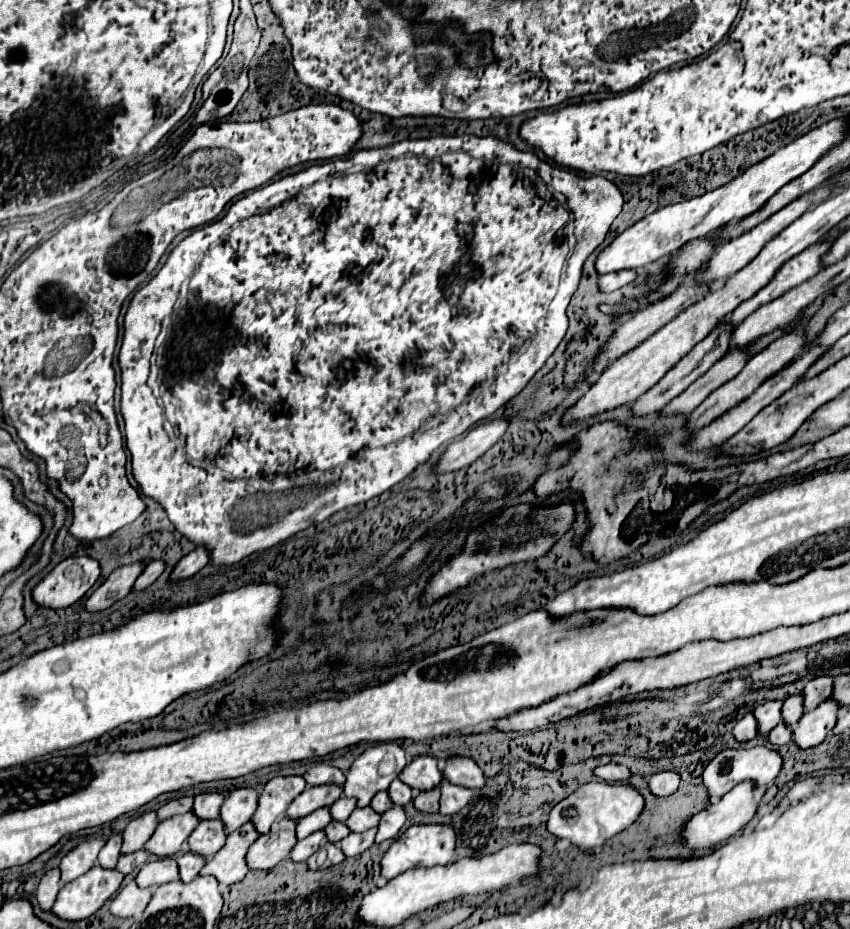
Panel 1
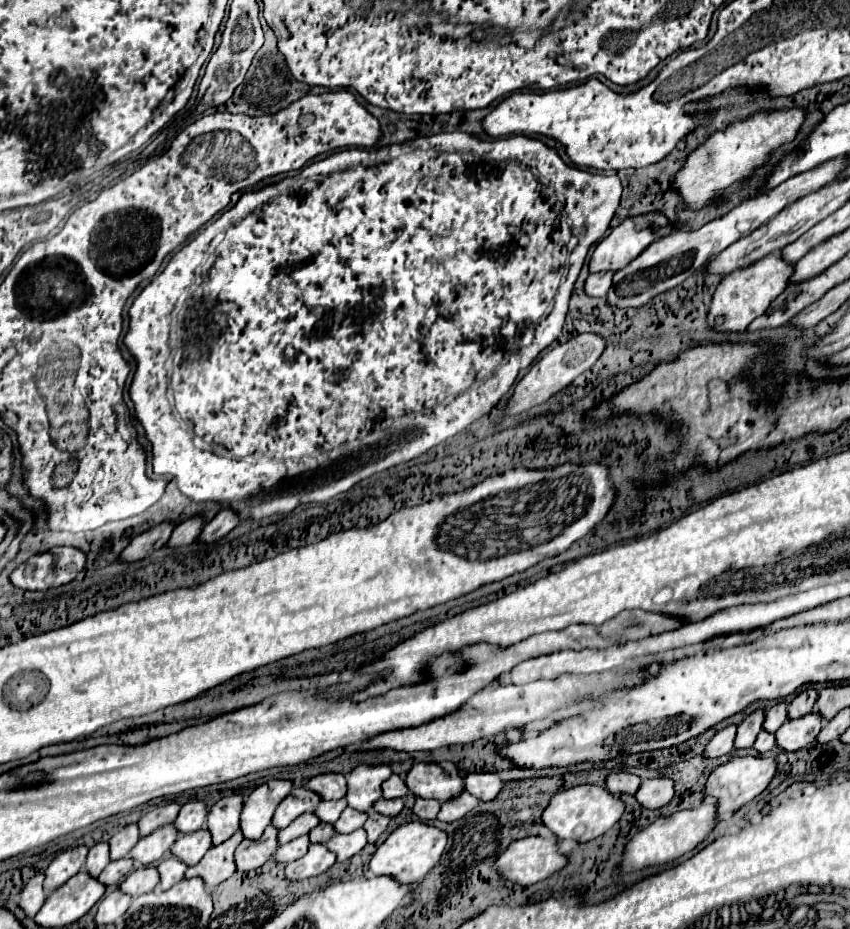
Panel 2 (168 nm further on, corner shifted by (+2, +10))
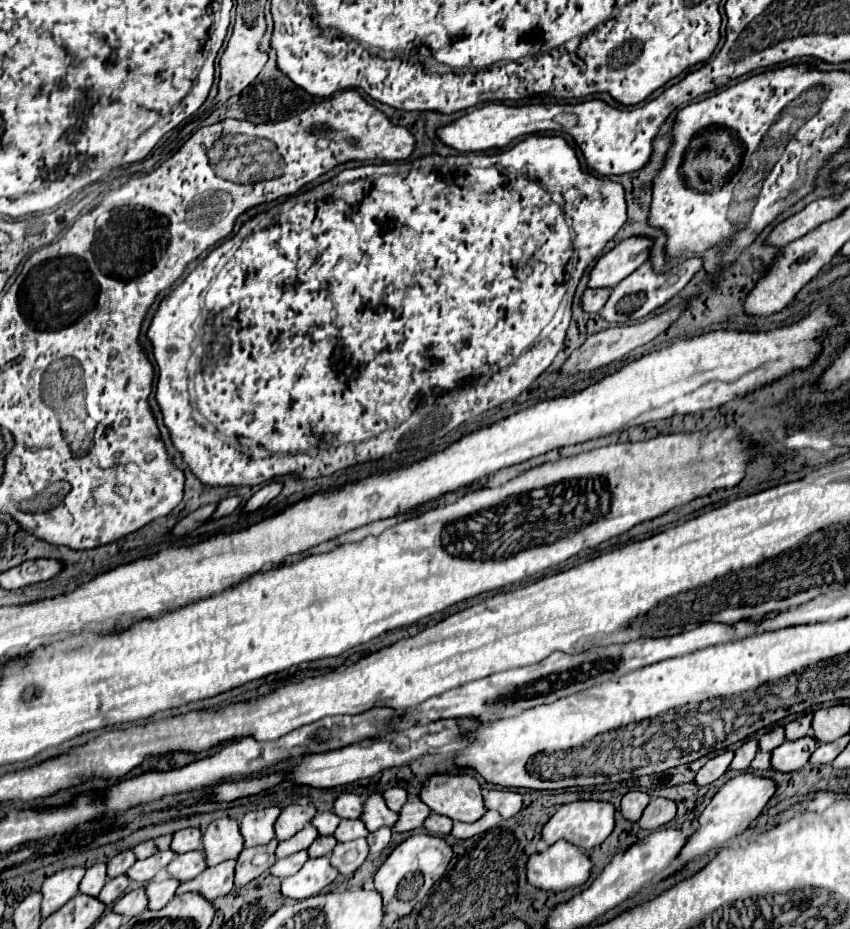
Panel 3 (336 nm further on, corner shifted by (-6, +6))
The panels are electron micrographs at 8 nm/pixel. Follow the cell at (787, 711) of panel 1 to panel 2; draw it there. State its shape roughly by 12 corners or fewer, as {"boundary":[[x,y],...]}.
{"boundary":[[775,703],[763,727],[775,733],[787,721],[787,705]]}

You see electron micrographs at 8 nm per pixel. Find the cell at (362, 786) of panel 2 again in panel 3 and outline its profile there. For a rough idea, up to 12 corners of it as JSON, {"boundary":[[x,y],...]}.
{"boundary":[[379,793],[367,797],[367,831],[393,827],[399,817],[389,811]]}

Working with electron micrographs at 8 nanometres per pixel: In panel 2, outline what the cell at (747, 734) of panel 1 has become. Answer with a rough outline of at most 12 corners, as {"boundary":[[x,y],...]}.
{"boundary":[[729,725],[709,741],[703,755],[721,757],[735,745],[737,725]]}

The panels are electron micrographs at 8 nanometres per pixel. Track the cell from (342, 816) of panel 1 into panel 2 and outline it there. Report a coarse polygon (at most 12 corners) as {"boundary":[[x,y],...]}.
{"boundary":[[345,799],[321,801],[315,809],[325,823],[335,823],[347,807]]}

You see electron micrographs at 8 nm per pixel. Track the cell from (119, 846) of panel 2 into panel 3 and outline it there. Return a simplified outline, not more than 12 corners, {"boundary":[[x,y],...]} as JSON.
{"boundary":[[123,851],[107,863],[107,877],[127,873],[133,851]]}

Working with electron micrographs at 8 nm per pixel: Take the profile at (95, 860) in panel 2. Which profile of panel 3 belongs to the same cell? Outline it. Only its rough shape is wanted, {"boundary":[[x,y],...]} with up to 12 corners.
{"boundary":[[103,863],[87,869],[79,893],[97,897],[107,881]]}

